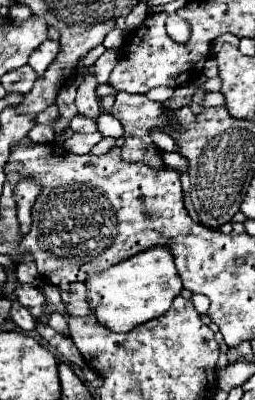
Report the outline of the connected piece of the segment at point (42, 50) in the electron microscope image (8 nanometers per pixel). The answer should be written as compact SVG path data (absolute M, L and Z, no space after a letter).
M48 39L48 41L44 41L44 43L30 55L28 65L38 73L38 77L42 77L42 75L46 73L46 69L50 67L50 63L56 61L58 49L60 49L60 43Z

